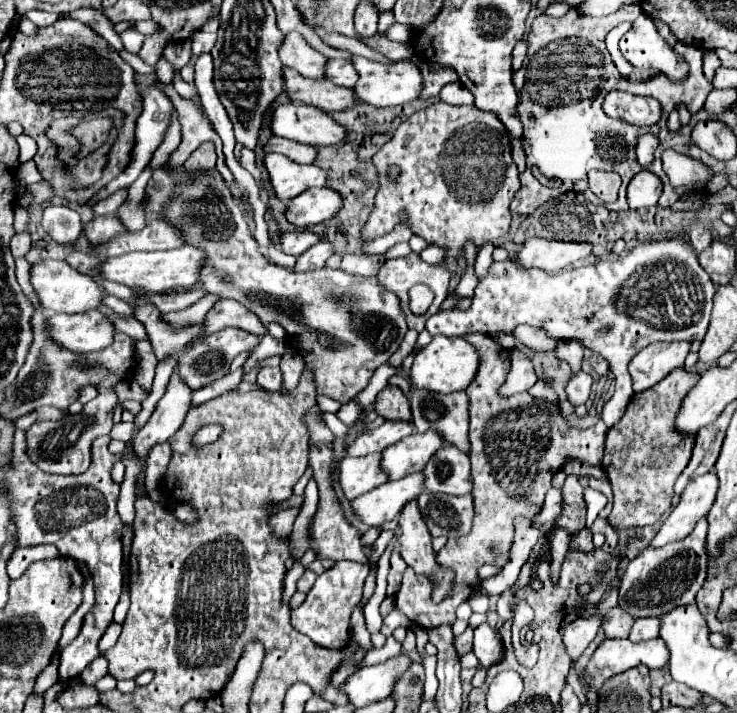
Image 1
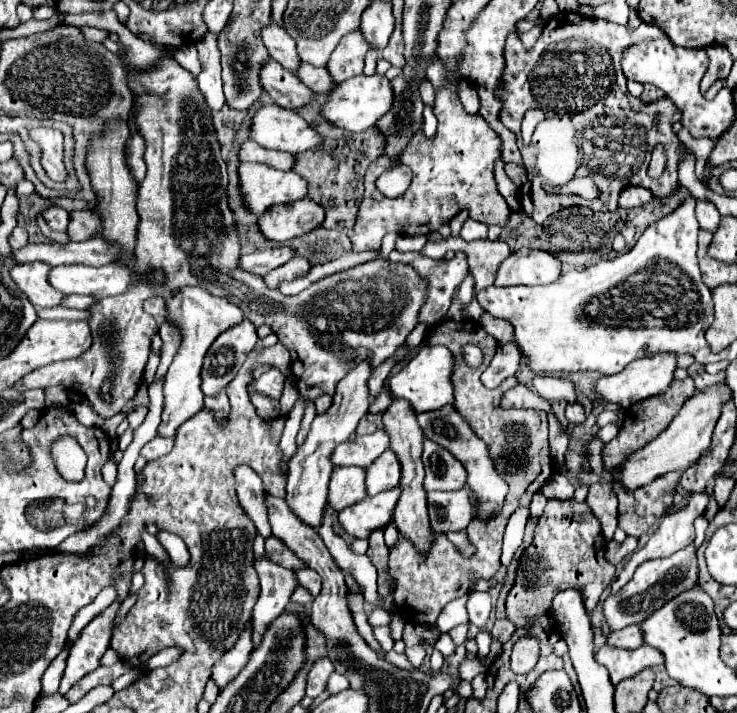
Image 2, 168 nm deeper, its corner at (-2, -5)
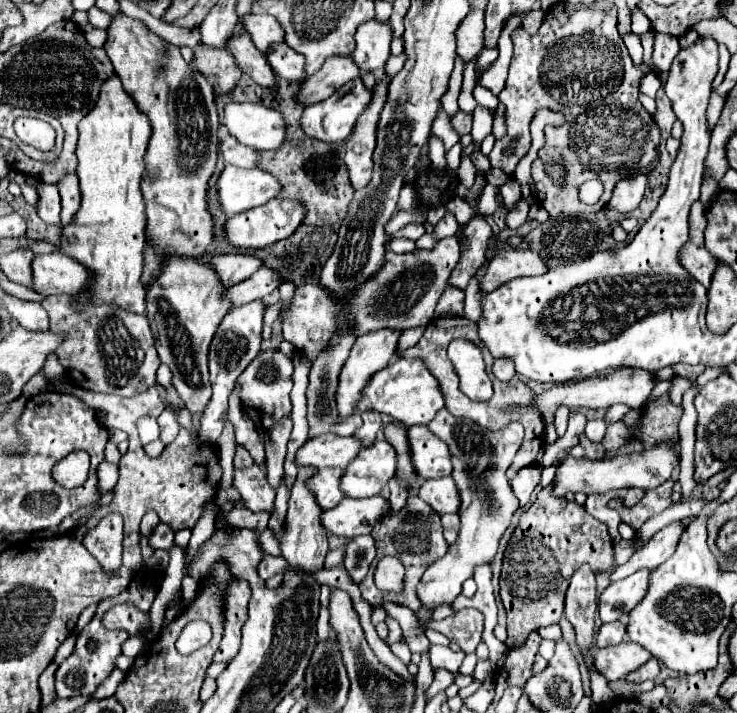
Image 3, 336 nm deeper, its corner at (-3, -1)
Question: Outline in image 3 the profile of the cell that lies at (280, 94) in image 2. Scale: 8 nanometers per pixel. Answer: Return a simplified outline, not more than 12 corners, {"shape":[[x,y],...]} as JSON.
{"shape":[[247,34],[229,44],[237,66],[259,86],[273,88],[275,72]]}

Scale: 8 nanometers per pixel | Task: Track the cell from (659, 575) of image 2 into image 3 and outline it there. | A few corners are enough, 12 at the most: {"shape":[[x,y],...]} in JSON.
{"shape":[[653,570],[611,582],[599,596],[603,622],[625,622]]}

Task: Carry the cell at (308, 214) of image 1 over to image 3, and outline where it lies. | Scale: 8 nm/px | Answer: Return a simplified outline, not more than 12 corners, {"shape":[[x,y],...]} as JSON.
{"shape":[[271,200],[227,222],[227,240],[263,248],[305,220],[295,200]]}

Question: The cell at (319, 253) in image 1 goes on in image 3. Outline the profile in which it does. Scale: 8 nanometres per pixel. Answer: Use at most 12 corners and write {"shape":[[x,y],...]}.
{"shape":[[271,268],[227,288],[233,306],[261,300],[281,284]]}

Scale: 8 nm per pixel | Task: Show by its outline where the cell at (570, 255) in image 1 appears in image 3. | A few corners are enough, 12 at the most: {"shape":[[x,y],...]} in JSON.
{"shape":[[529,248],[499,250],[481,290],[521,276],[543,276],[547,262]]}

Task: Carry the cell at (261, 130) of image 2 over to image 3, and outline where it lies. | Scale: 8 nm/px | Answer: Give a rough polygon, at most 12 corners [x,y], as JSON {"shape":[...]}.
{"shape":[[225,106],[225,128],[241,144],[275,150],[285,140],[277,108]]}

